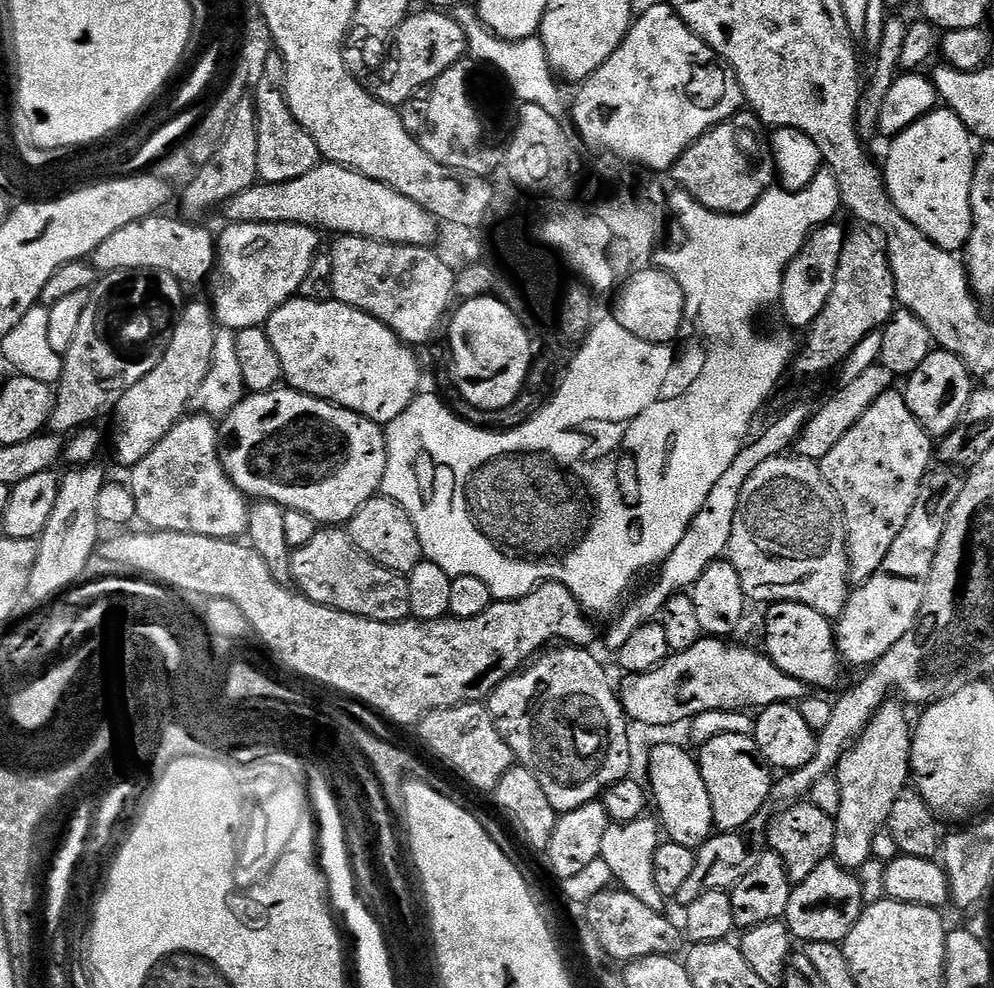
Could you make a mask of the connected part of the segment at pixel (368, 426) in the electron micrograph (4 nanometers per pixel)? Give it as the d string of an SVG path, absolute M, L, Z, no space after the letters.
M277 386L272 389L271 392L254 392L248 395L245 395L242 402L238 402L238 406L234 406L234 410L230 410L230 414L226 414L222 417L218 424L218 431L220 433L220 461L222 466L226 470L226 474L234 482L234 486L239 492L244 493L245 496L251 498L253 501L257 500L269 500L275 504L280 504L286 510L291 510L293 512L301 512L302 514L310 514L310 518L316 520L317 525L320 526L344 526L347 525L348 521L352 519L352 515L370 499L371 496L377 495L380 492L380 483L382 478L386 474L386 458L388 457L388 442L386 439L386 432L381 425L375 424L373 420L368 420L365 416L359 416L356 412L351 412L345 408L340 408L337 404L330 404L327 400L319 400L313 396L307 396L305 392L298 392L295 388L290 388L287 386Z

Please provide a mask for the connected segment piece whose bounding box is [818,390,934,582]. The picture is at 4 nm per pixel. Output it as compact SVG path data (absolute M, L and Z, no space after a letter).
M900 390L883 392L874 400L874 406L850 426L838 446L819 460L822 478L834 490L842 506L848 539L848 570L851 579L863 582L882 566L890 546L902 534L914 502L918 502L920 487L934 460L934 440L910 414L904 393Z

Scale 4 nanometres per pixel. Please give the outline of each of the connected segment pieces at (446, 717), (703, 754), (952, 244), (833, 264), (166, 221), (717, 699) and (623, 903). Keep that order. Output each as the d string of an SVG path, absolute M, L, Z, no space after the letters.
M483 703L459 704L457 708L443 708L424 716L418 731L426 747L448 768L453 768L466 783L480 792L491 793L498 786L502 774L514 766L510 746L502 738L494 718Z
M742 734L715 736L708 743L699 745L698 763L702 774L702 782L706 782L706 790L710 790L713 825L721 832L739 833L741 830L747 829L744 827L763 810L764 803L768 800L768 795L773 795L774 792L773 769L761 760L760 753L756 751L755 739Z
M940 106L935 110L928 113L927 116L923 116L918 122L914 122L914 126L910 126L901 136L895 137L891 141L892 149L888 152L888 157L885 158L884 164L882 163L882 171L884 173L884 184L888 187L888 193L890 198L894 202L894 206L897 210L908 219L911 224L915 226L919 232L926 234L926 238L930 238L934 241L939 248L944 248L948 252L959 253L961 249L965 247L972 233L972 211L970 210L970 186L972 185L972 171L976 169L976 157L977 153L972 152L972 144L974 145L974 137L964 123L958 119L954 113L947 107Z
M829 222L820 225L808 237L807 242L800 248L798 255L788 264L784 272L783 288L780 291L780 307L787 320L794 326L811 327L811 324L825 308L830 291L834 288L834 278L837 277L838 258L844 248L845 229Z
M153 214L130 222L130 226L122 226L122 230L114 230L102 246L92 251L90 263L97 273L125 272L126 270L142 270L143 272L165 272L178 283L191 286L209 279L216 271L217 237L212 236L208 228L199 228L199 223L187 219L175 220L165 214Z
M705 638L699 640L694 646L690 646L690 650L682 652L674 652L660 663L654 670L650 670L646 674L634 674L633 676L625 675L624 681L619 681L618 695L620 697L620 704L624 707L624 715L628 717L633 725L645 724L648 728L668 728L671 724L680 724L683 722L691 722L698 714L703 712L743 712L745 710L759 710L762 708L769 708L775 704L796 704L804 699L806 695L806 686L801 680L790 678L782 670L778 670L774 666L774 662L769 660L763 651L757 650L755 652L752 648L739 648L738 645L732 644L736 642L729 642L724 638Z
M609 890L594 894L594 898L588 900L586 911L586 921L598 934L602 949L614 961L631 962L643 956L672 956L680 948L681 929L677 925L675 928L664 912L650 910L650 906L638 902L638 898L629 892Z

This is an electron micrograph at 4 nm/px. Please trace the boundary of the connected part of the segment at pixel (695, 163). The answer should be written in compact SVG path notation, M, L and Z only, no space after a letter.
M748 110L741 111L731 120L725 120L723 124L714 126L709 132L702 134L702 138L695 140L672 165L670 176L676 179L675 187L693 196L711 212L721 212L727 216L740 216L743 212L749 212L762 198L762 194L774 184L774 178L766 178L766 174L758 174L760 170L764 170L768 162L756 160L756 156L752 156L754 152L750 148L750 142L734 134L736 128L750 126L750 124L752 124L752 144L762 142L762 137L765 135L762 125Z

